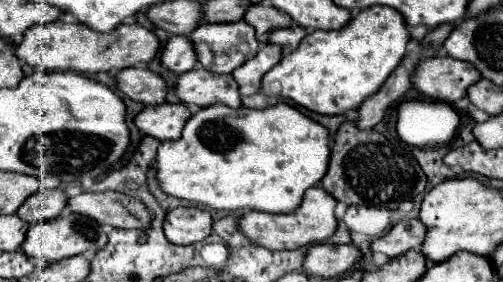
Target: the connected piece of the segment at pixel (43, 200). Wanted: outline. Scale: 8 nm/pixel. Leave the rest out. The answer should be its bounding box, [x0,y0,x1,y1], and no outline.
[16,189,68,225]

